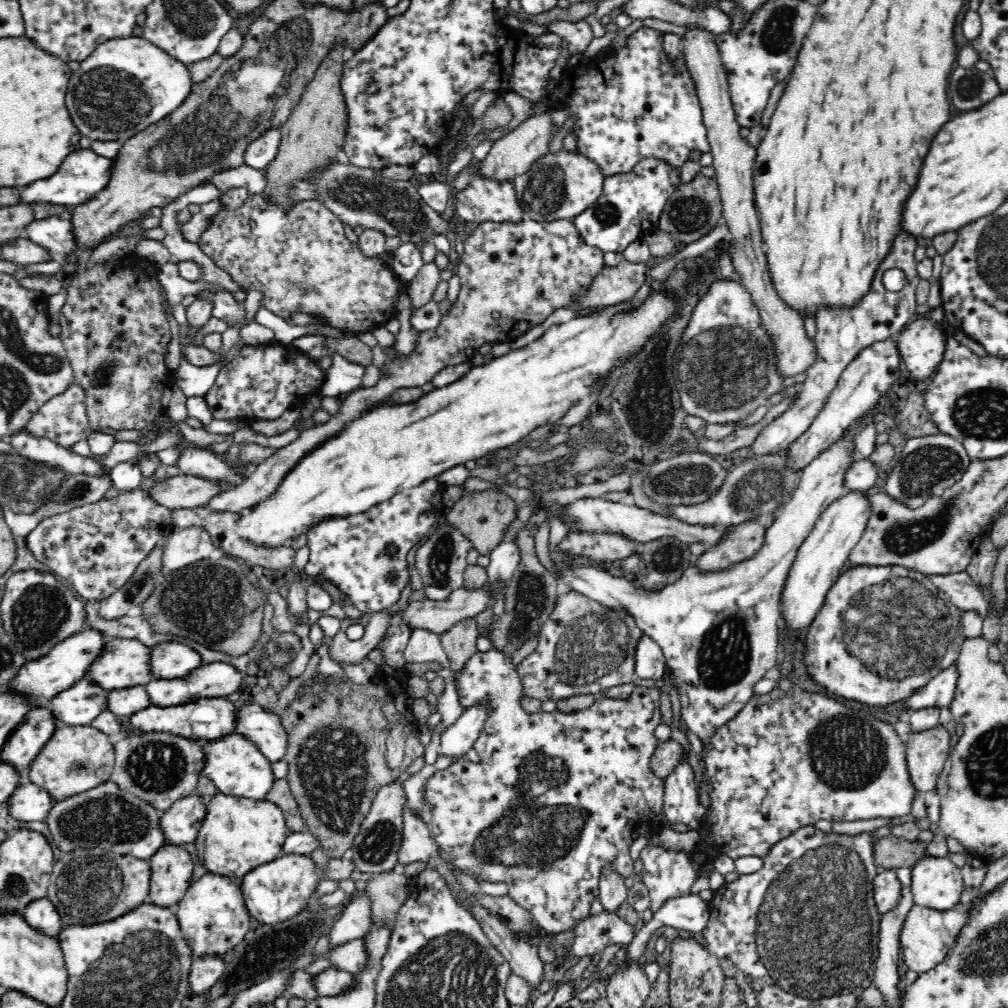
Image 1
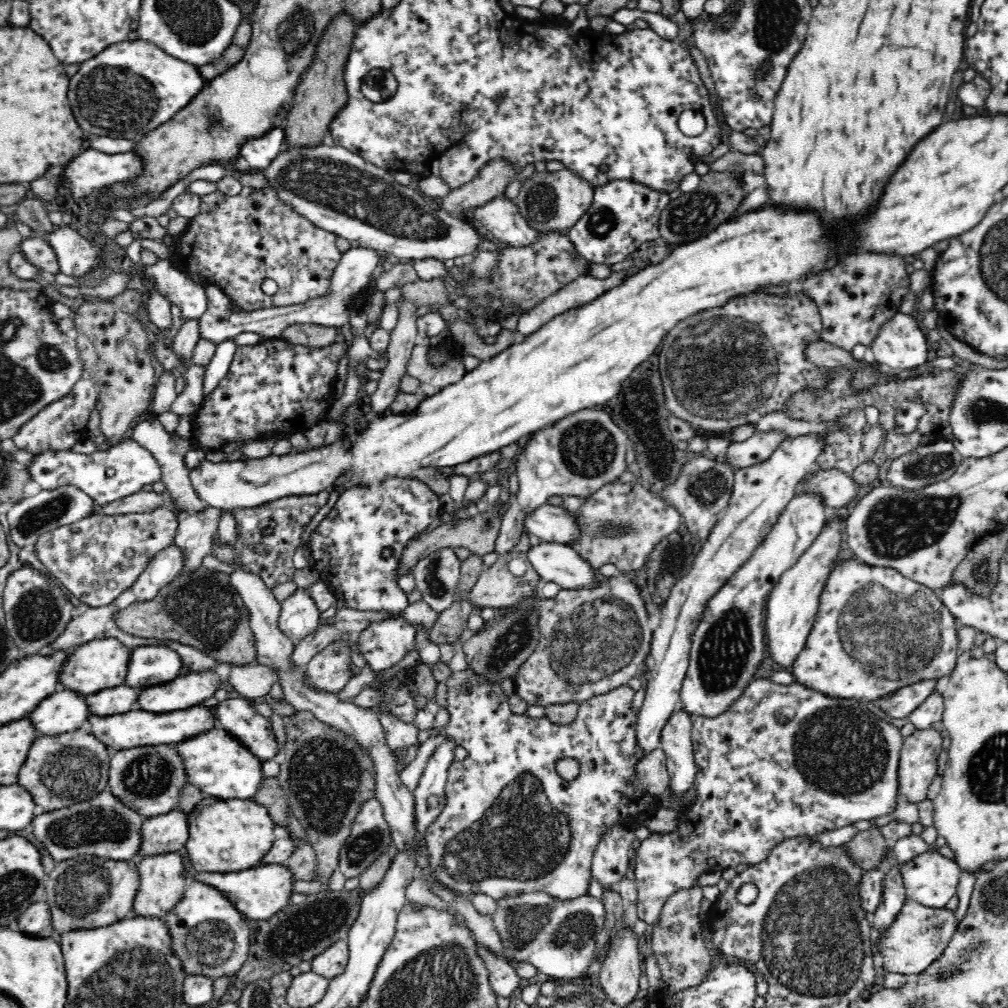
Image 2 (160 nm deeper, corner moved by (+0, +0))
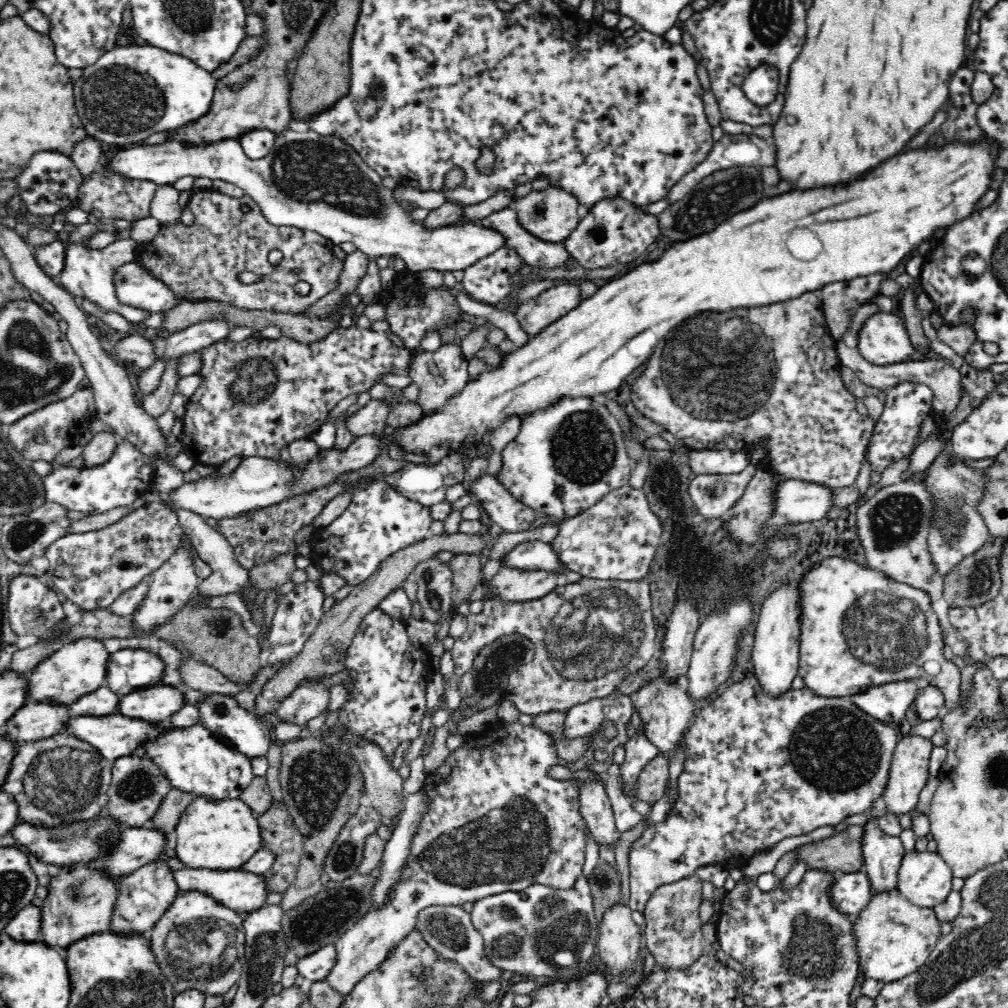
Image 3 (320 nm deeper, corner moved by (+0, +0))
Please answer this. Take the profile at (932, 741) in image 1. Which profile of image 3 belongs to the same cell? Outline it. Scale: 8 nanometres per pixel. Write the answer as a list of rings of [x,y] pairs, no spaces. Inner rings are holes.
[[[913,734],[898,741],[892,754],[889,778],[882,793],[882,798],[886,803],[886,812],[900,816],[910,813],[910,810],[916,806],[918,795],[924,791],[928,781],[928,762],[930,762],[932,748],[930,739],[920,735]]]

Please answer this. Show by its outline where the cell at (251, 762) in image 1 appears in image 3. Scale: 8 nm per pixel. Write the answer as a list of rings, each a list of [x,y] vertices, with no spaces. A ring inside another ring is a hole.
[[[200,724],[181,728],[161,727],[158,736],[146,738],[140,744],[136,756],[150,759],[170,782],[171,789],[192,793],[196,797],[238,799],[255,778],[251,758],[218,740]]]

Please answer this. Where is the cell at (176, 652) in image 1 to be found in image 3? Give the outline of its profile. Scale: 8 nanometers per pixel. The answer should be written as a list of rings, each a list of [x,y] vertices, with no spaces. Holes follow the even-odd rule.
[[[123,649],[109,654],[105,687],[122,697],[153,687],[163,678],[163,661],[146,650]]]

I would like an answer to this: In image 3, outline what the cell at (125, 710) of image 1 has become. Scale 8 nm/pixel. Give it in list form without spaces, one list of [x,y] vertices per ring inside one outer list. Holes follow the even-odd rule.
[[[106,687],[98,688],[78,699],[69,706],[69,718],[116,714],[121,700],[114,691]]]

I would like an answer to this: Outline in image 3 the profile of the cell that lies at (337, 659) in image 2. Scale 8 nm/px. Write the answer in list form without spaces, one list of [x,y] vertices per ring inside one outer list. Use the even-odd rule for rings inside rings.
[[[328,680],[302,684],[279,703],[276,717],[280,723],[304,725],[325,712],[329,703],[328,694]]]

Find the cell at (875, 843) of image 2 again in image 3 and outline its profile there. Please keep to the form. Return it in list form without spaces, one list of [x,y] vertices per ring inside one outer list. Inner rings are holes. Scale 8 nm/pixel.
[[[850,825],[826,839],[800,844],[800,846],[790,850],[790,852],[796,853],[792,867],[796,863],[804,862],[808,871],[818,869],[819,871],[830,871],[832,873],[855,873],[863,870],[864,861],[862,861],[862,845],[860,845],[862,834],[864,834],[862,825]]]

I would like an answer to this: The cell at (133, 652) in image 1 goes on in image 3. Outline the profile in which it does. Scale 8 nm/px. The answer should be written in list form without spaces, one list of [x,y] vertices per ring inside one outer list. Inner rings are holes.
[[[84,638],[62,646],[28,672],[26,676],[29,685],[27,703],[40,702],[69,707],[81,696],[105,687],[108,658],[109,653],[104,643],[92,638]]]

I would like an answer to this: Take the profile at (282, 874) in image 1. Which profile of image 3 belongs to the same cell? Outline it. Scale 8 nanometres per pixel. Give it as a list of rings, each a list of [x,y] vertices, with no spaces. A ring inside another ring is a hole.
[[[185,866],[172,872],[179,892],[198,891],[212,897],[216,902],[223,904],[226,908],[235,910],[239,914],[258,910],[260,906],[266,905],[266,883],[260,875],[242,870],[210,870],[193,869]]]

